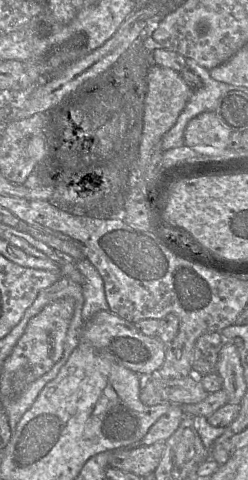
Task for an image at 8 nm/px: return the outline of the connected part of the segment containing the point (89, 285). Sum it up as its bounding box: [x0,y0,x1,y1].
[77,258,110,322]

